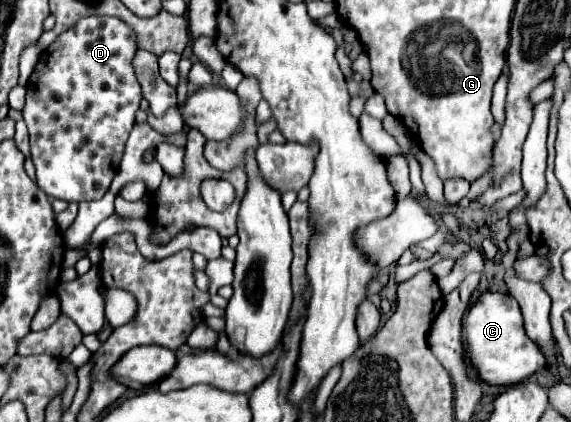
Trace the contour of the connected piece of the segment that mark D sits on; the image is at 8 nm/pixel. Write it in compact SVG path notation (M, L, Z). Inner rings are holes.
M86 17L64 31L40 57L28 81L22 117L30 131L30 151L36 165L36 183L50 199L68 203L100 199L120 165L124 145L140 107L142 91L132 69L136 35L116 17Z

